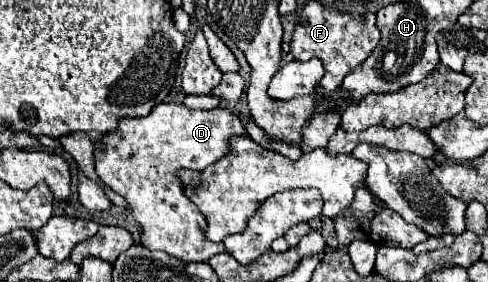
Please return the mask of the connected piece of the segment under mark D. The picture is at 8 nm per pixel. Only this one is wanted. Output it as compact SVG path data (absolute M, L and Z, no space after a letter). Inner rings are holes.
M162 102L152 108L146 118L120 120L114 132L104 134L104 150L96 148L96 172L100 180L126 200L128 212L142 226L140 242L148 250L164 250L184 262L208 262L212 256L224 252L224 244L214 244L204 236L204 216L185 196L180 181L176 178L178 168L204 170L216 160L224 158L234 136L246 136L246 130L236 114L226 108L214 110L190 110L180 102Z

